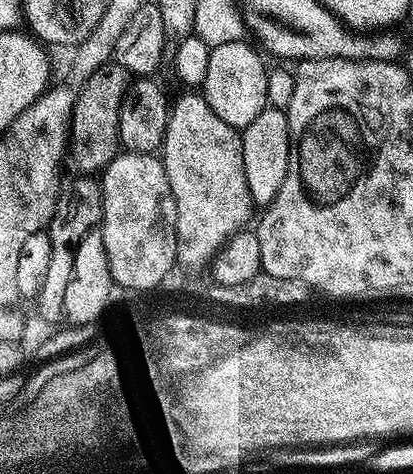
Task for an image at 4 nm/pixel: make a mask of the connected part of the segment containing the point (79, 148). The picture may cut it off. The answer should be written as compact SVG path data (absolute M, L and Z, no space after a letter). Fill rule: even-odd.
M108 62L102 68L98 68L96 72L89 78L89 82L85 82L85 86L79 89L75 105L71 111L71 122L69 125L69 143L65 153L65 164L69 169L79 172L80 177L87 178L92 174L102 173L108 162L121 151L119 142L119 111L121 110L121 102L123 96L127 93L127 85L129 83L129 73L127 73L120 64Z

